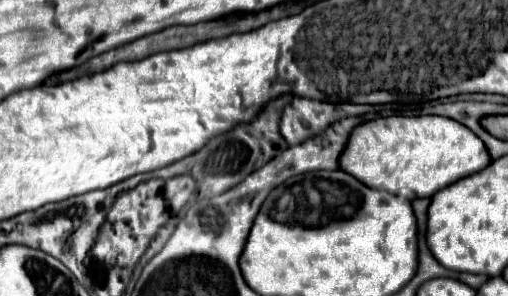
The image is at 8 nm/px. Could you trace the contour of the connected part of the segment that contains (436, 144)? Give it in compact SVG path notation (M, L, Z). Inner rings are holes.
M389 116L357 126L341 156L341 170L353 174L369 188L385 190L407 200L429 198L437 190L475 174L491 164L483 140L445 116Z

